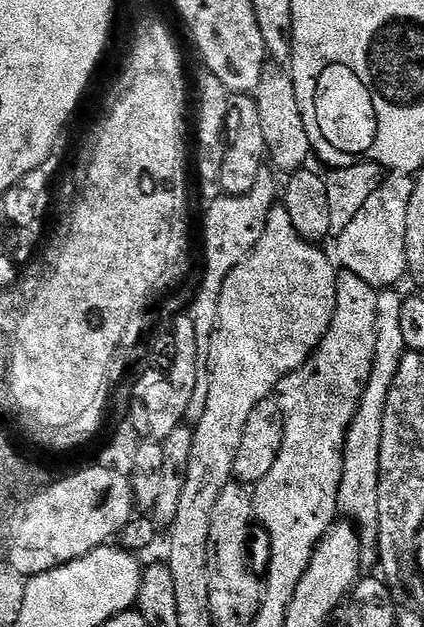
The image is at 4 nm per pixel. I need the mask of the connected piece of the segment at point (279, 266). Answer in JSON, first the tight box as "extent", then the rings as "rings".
{"extent":[169,204,337,548],"rings":[[[276,204],[268,214],[265,220],[264,231],[261,232],[260,240],[256,244],[255,249],[248,255],[243,263],[237,264],[228,276],[231,282],[225,280],[224,288],[220,294],[219,311],[223,314],[223,318],[217,316],[215,329],[211,331],[210,339],[206,343],[207,347],[207,364],[205,360],[205,370],[207,366],[207,376],[205,372],[205,384],[207,380],[207,399],[203,402],[203,411],[199,414],[199,423],[194,423],[192,436],[192,452],[191,458],[187,462],[186,478],[184,480],[184,488],[181,492],[180,502],[177,504],[177,514],[175,518],[169,522],[169,536],[177,536],[181,540],[189,542],[189,548],[209,548],[209,520],[213,516],[213,504],[217,504],[217,496],[221,496],[221,492],[232,481],[235,472],[235,457],[237,456],[237,448],[241,448],[241,436],[245,432],[245,424],[249,424],[249,412],[253,412],[253,408],[257,408],[257,404],[268,401],[274,395],[275,389],[278,388],[279,382],[289,376],[297,368],[306,366],[307,361],[311,359],[311,353],[321,344],[321,340],[325,336],[325,332],[329,332],[329,324],[335,315],[337,308],[337,266],[334,261],[327,259],[327,254],[316,243],[308,242],[301,237],[297,230],[293,228],[293,221],[289,218],[289,212],[283,204]]]}

